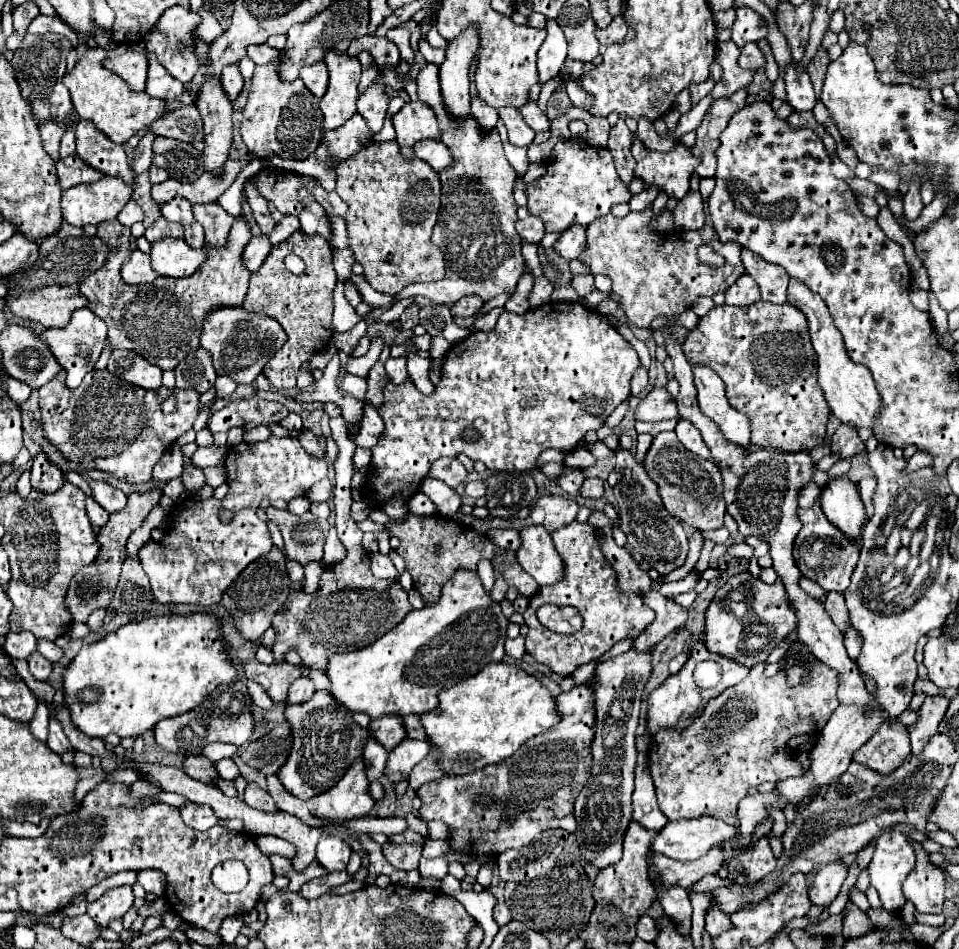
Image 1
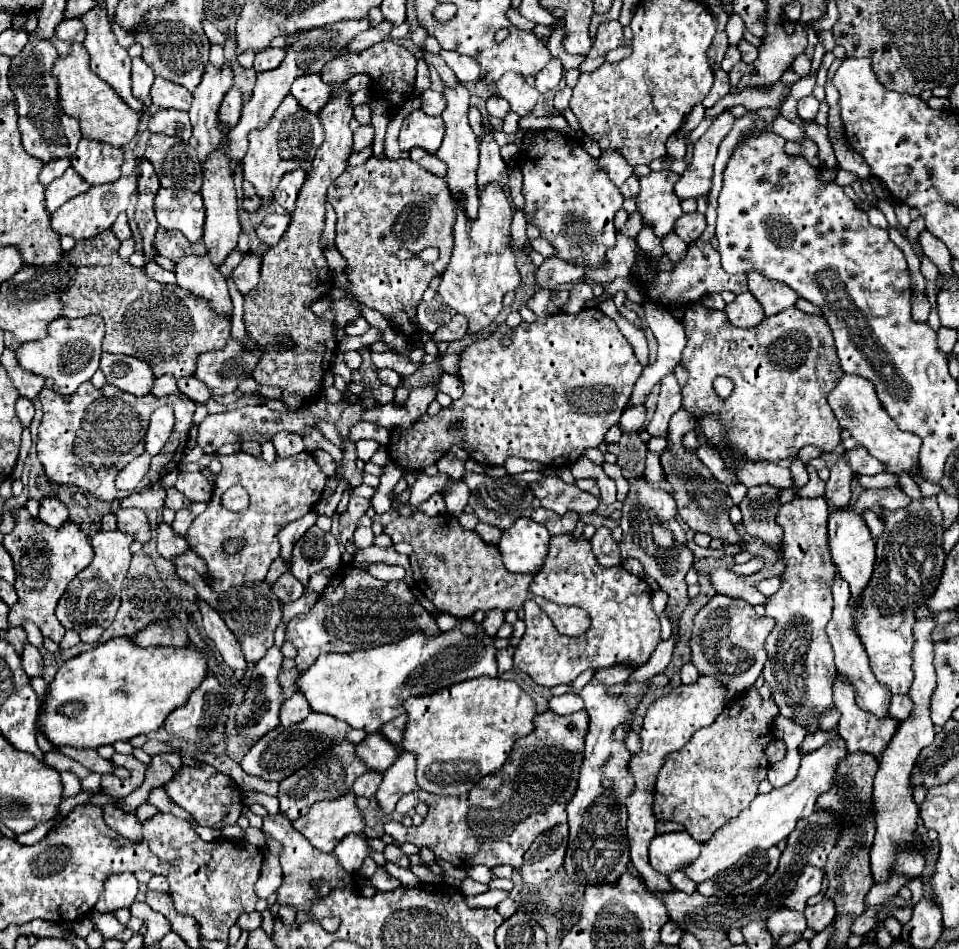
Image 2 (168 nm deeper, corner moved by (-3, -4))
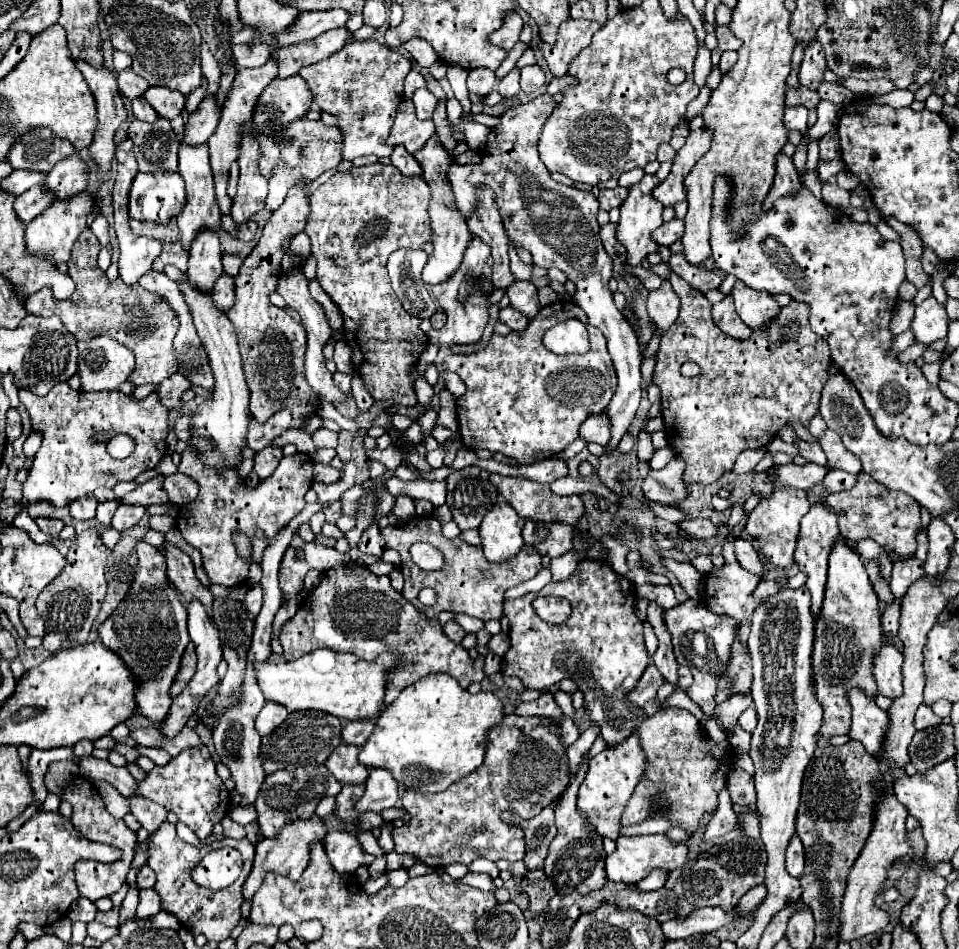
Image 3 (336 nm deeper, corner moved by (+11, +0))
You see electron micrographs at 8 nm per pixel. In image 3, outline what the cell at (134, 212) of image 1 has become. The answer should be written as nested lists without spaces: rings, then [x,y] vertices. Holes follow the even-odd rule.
[[[98,213],[98,215],[94,217],[94,221],[90,223],[90,229],[92,229],[92,233],[98,237],[100,245],[106,247],[108,241],[110,241],[110,233],[108,233],[110,227],[108,227],[108,221],[106,221],[106,217],[104,217],[102,213]]]

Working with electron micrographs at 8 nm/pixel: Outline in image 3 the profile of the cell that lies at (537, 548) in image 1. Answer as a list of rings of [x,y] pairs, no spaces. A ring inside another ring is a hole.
[[[496,505],[480,525],[482,549],[490,563],[502,563],[516,557],[524,545],[524,519],[510,505]]]

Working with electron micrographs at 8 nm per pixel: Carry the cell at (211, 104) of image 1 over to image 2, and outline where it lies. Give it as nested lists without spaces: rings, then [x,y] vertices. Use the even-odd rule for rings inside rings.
[[[226,143],[220,145],[220,149],[216,149],[216,153],[212,153],[212,157],[208,157],[208,165],[204,165],[204,185],[202,185],[202,199],[204,199],[204,207],[206,207],[206,223],[204,223],[204,245],[206,245],[206,253],[212,259],[212,263],[216,267],[220,267],[226,257],[236,249],[238,243],[238,235],[240,235],[240,223],[238,223],[238,205],[236,205],[236,189],[234,189],[234,179],[232,173],[228,169],[228,159],[224,157],[224,149]]]

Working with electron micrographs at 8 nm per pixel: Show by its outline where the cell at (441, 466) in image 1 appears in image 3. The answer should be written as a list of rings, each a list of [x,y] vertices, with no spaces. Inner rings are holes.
[[[440,445],[438,449],[434,449],[433,451],[428,451],[426,460],[428,465],[433,469],[437,469],[443,466],[444,455],[446,455],[446,449]]]

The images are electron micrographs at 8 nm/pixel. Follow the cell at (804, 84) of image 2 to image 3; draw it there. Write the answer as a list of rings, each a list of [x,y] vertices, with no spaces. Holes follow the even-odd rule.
[[[814,41],[814,45],[808,45],[804,49],[804,59],[800,65],[800,85],[816,91],[818,83],[824,79],[822,73],[826,69],[826,59],[824,59],[824,49],[818,41]]]

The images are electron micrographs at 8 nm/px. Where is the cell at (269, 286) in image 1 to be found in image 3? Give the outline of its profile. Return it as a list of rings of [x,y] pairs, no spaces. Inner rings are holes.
[[[298,181],[298,185],[294,185],[294,189],[290,189],[286,201],[280,205],[280,209],[276,209],[272,213],[272,217],[266,221],[260,241],[256,243],[252,253],[244,259],[244,263],[240,267],[240,273],[236,275],[236,301],[230,307],[230,311],[226,313],[228,319],[232,321],[234,329],[236,329],[236,335],[238,335],[242,363],[244,363],[244,375],[246,375],[248,389],[252,393],[252,397],[250,397],[250,413],[252,413],[252,417],[256,421],[266,421],[268,417],[272,417],[280,409],[290,409],[292,415],[296,417],[296,421],[302,421],[302,417],[314,415],[320,409],[318,395],[310,389],[310,385],[306,381],[306,375],[304,375],[306,329],[304,329],[302,321],[292,319],[286,313],[286,309],[280,309],[280,307],[270,303],[270,293],[276,291],[278,277],[280,277],[280,263],[282,263],[282,257],[284,257],[284,243],[286,243],[288,237],[298,235],[306,227],[306,221],[308,221],[308,215],[310,215],[308,191],[310,191],[310,183]]]

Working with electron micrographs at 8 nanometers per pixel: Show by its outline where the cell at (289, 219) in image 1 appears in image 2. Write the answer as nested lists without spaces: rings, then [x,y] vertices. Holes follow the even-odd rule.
[[[266,215],[264,221],[256,227],[256,235],[262,243],[274,245],[284,235],[284,229],[288,229],[288,215]]]

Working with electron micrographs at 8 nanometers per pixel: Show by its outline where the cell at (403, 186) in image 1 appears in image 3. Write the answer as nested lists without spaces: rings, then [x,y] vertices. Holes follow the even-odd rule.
[[[374,163],[374,165],[366,165],[366,167],[352,167],[350,171],[342,171],[332,175],[326,183],[322,183],[312,195],[310,195],[310,219],[306,223],[306,233],[312,241],[312,255],[318,259],[318,267],[316,267],[316,277],[322,285],[322,289],[332,297],[332,301],[340,307],[342,315],[344,315],[344,339],[348,343],[348,347],[352,349],[352,365],[354,371],[360,373],[366,381],[368,391],[372,393],[374,399],[380,401],[394,401],[394,405],[414,405],[416,403],[416,393],[412,389],[412,381],[408,377],[408,371],[412,369],[412,365],[420,359],[422,351],[428,345],[428,337],[420,331],[420,319],[416,319],[414,315],[406,313],[402,309],[402,303],[398,301],[396,293],[394,293],[386,264],[390,253],[396,249],[422,249],[424,243],[430,241],[430,215],[428,215],[428,203],[430,203],[430,187],[426,185],[426,181],[422,181],[422,177],[406,177],[402,175],[394,165],[384,165],[384,163]]]

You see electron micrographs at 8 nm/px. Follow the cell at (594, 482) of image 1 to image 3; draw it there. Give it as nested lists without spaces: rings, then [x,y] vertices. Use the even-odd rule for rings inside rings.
[[[490,475],[490,481],[498,487],[498,491],[502,493],[502,497],[506,497],[506,501],[516,509],[516,513],[520,517],[530,517],[534,521],[562,521],[562,523],[570,523],[576,525],[578,519],[584,515],[584,503],[578,495],[572,497],[560,497],[556,493],[552,493],[546,485],[536,483],[536,481],[528,481],[522,477],[502,477],[502,475]]]

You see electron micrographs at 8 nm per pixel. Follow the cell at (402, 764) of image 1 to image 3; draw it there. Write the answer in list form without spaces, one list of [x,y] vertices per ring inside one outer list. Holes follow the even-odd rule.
[[[370,769],[370,775],[366,779],[366,791],[358,801],[358,813],[360,811],[380,813],[384,809],[394,807],[396,801],[398,801],[398,785],[390,777],[390,773],[386,773],[386,769]]]

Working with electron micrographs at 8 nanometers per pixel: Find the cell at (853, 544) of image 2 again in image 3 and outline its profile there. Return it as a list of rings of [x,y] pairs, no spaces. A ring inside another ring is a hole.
[[[838,539],[830,553],[828,583],[822,603],[822,613],[816,617],[816,641],[814,641],[814,679],[818,701],[824,707],[824,723],[820,727],[822,737],[846,735],[850,729],[850,703],[846,693],[850,687],[862,687],[866,695],[878,695],[872,677],[872,655],[882,643],[878,597],[872,589],[868,573],[862,569],[862,559],[856,549],[850,549],[846,541]]]

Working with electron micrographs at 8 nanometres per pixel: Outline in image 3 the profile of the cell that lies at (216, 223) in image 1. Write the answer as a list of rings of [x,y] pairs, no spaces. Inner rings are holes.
[[[224,253],[222,255],[222,265],[224,265],[224,271],[230,273],[230,275],[236,275],[238,269],[242,265],[242,259],[238,255],[232,255],[232,253]]]

